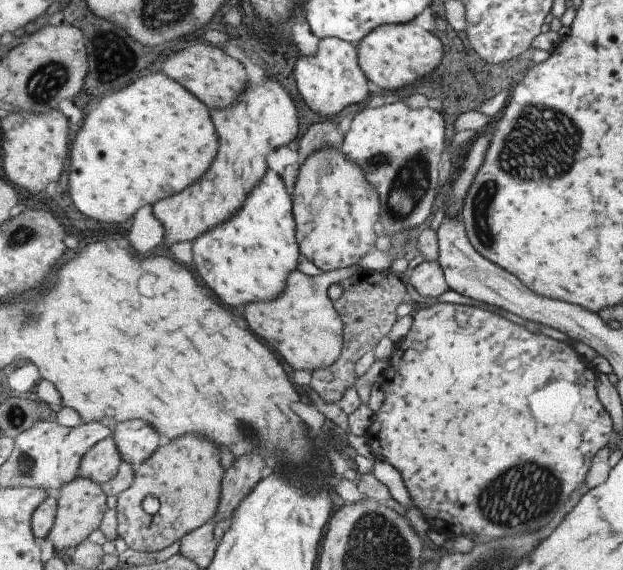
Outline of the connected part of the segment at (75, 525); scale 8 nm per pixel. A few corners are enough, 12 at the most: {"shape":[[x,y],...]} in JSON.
{"shape":[[78,476],[55,494],[47,536],[54,552],[77,548],[108,510],[100,483]]}

